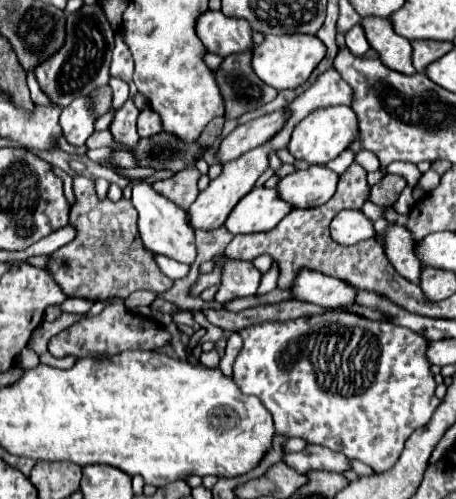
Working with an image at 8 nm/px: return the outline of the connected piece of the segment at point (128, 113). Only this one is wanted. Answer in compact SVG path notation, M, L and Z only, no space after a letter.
M127 100L117 112L115 118L111 122L111 134L113 140L129 150L133 150L139 142L139 134L137 134L137 118L139 118L139 110L133 104L133 100Z

